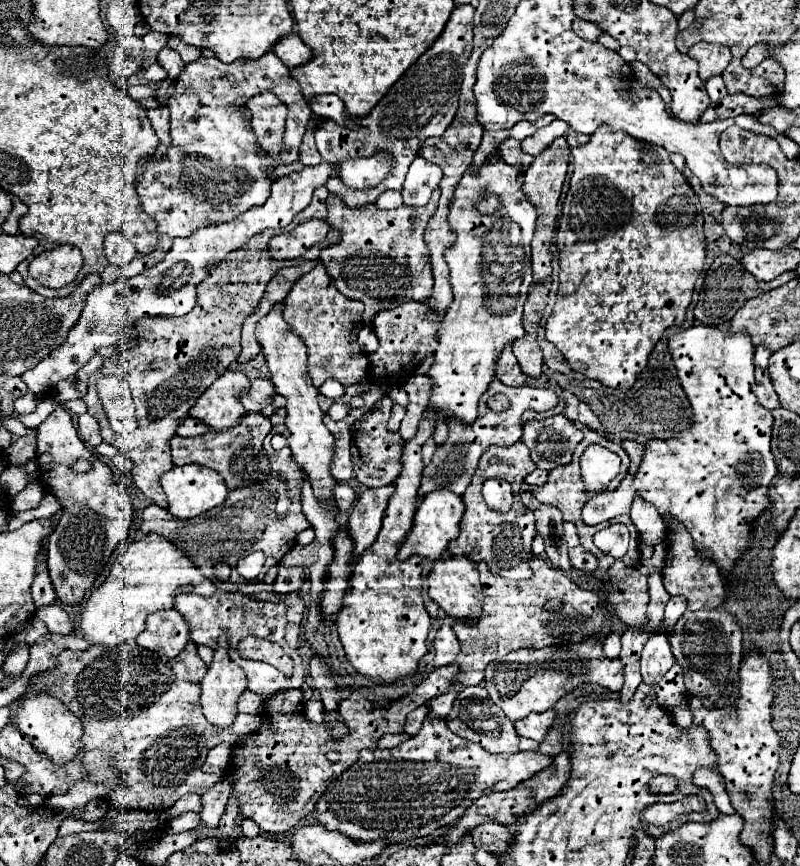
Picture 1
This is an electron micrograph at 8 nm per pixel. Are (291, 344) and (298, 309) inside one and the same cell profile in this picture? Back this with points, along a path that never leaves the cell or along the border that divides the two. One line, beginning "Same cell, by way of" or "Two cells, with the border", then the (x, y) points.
Two cells, with the border (284, 302), (284, 318), (294, 329), (294, 332), (305, 342), (308, 355), (307, 371), (313, 385), (319, 390)

